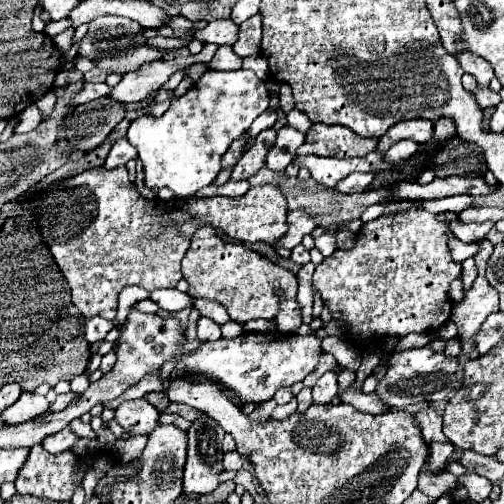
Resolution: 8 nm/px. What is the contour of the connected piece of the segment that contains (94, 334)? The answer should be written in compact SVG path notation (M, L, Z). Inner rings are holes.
M88 317L88 319L84 319L84 335L86 335L86 341L88 343L102 341L112 327L114 327L114 323L112 321L106 321L102 317Z

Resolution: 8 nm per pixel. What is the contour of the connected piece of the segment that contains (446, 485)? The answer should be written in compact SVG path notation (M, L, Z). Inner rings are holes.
M440 473L434 477L420 477L418 481L418 489L432 499L442 497L452 487L456 487L456 477L450 473Z

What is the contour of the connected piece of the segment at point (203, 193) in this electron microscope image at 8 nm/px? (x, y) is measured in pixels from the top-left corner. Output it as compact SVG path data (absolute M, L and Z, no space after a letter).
M228 181L220 187L208 185L206 189L200 189L194 197L198 199L208 199L208 197L242 197L250 189L248 181Z

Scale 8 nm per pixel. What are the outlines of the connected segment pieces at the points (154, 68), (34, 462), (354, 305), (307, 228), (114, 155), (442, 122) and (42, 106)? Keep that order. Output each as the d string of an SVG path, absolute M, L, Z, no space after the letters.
M210 43L210 45L204 45L204 49L198 55L176 57L172 61L156 61L154 65L144 65L144 69L140 69L140 73L126 73L124 79L116 87L112 87L108 97L114 101L120 101L120 103L142 101L148 95L156 93L160 89L160 85L164 85L176 69L198 63L198 61L208 63L214 57L216 49L218 49L218 45Z
M40 445L30 449L30 455L22 469L18 469L18 477L14 481L16 491L22 495L46 497L56 501L66 501L74 493L72 485L72 463L78 457L70 451L64 453L48 453Z
M410 209L398 215L382 215L362 227L362 237L356 239L354 249L336 249L320 265L316 265L312 285L320 291L322 301L330 305L334 317L340 317L344 325L344 335L348 335L352 345L366 347L366 341L378 341L386 335L408 335L424 333L428 329L438 329L450 319L452 303L448 299L448 285L460 277L462 265L454 263L446 243L448 223L436 219L434 213Z
M290 211L286 223L288 223L288 231L286 231L284 237L280 237L280 239L274 243L276 249L278 249L278 247L294 249L294 247L300 243L300 239L302 239L304 235L312 233L312 229L316 227L316 223L314 223L312 219L308 219L308 215L306 215L304 211Z
M122 137L112 145L112 149L110 149L108 157L106 157L106 167L112 169L116 165L126 165L130 159L136 159L136 157L138 157L136 147L132 147L126 137Z
M438 119L434 123L434 137L436 141L442 145L446 141L450 141L452 137L456 137L456 129L454 129L454 123L450 123L448 119Z
M50 90L45 93L38 101L36 101L36 106L42 113L43 120L48 119L54 109L55 103L57 102L57 95L54 90Z

